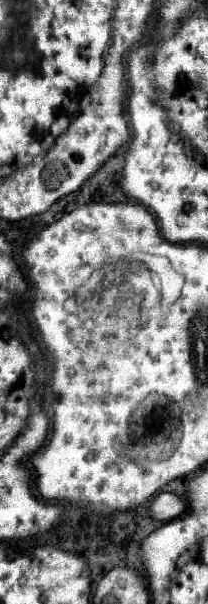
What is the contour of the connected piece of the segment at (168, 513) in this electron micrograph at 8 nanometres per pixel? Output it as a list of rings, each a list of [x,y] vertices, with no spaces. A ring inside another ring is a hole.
[[[160,493],[152,505],[150,505],[152,517],[158,521],[170,521],[182,515],[182,511],[186,511],[186,501],[182,497],[178,497],[176,493]]]

